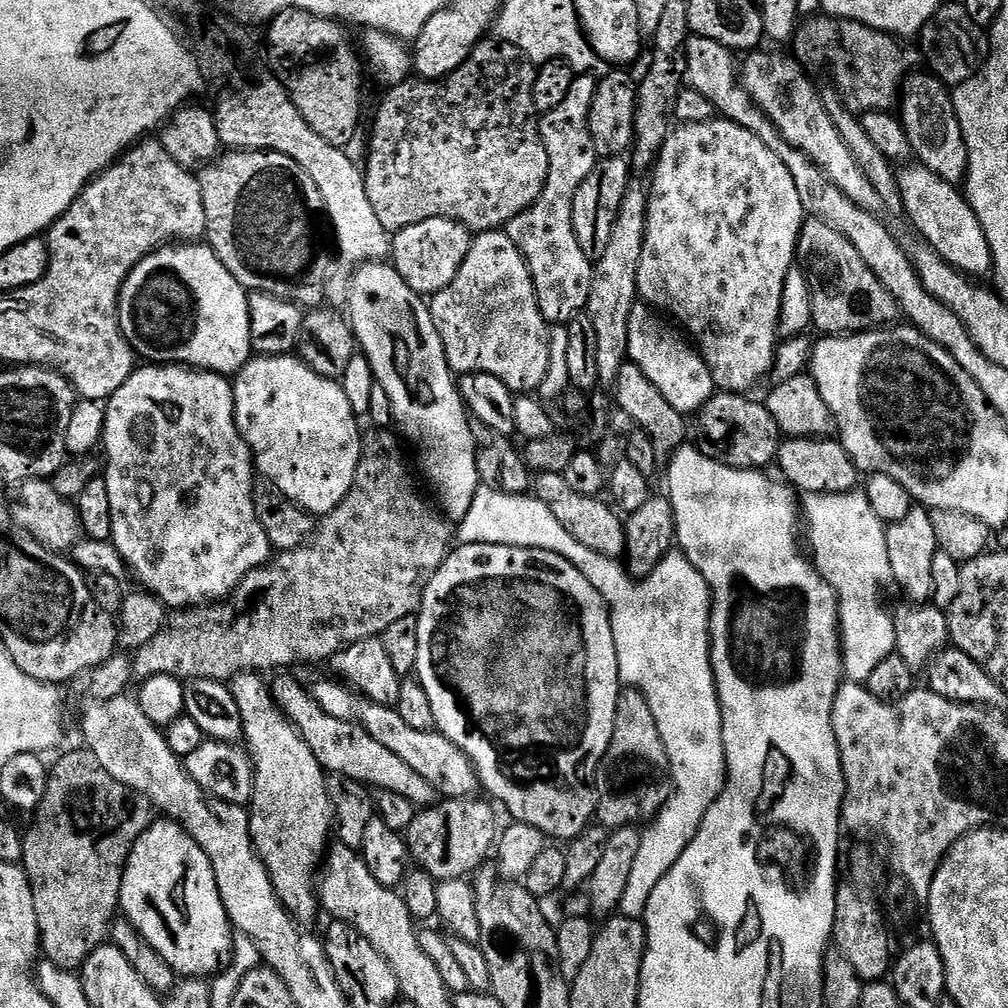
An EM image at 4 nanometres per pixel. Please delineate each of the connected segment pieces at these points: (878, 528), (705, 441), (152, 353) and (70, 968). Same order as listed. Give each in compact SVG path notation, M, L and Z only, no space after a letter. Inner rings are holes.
M860 490L829 496L805 495L802 516L806 524L808 520L810 559L832 584L840 601L844 675L852 682L867 682L878 664L896 650L893 613L887 612L880 601L880 587L892 580L886 526Z
M721 391L719 394L713 395L712 399L700 409L698 413L698 419L700 419L700 444L698 443L698 450L703 456L709 456L711 460L717 460L719 464L725 464L731 468L750 468L753 470L764 470L767 469L767 464L770 465L775 461L778 450L780 449L780 441L782 439L782 433L778 422L774 422L774 418L770 414L767 403L761 402L760 404L756 400L751 400L753 397L748 394L737 394L735 392Z
M207 243L165 246L142 258L126 278L120 291L120 329L133 352L148 364L178 364L202 372L236 374L254 356L248 294Z
M81 750L68 752L56 765L51 765L46 794L31 820L32 829L24 832L22 867L34 894L34 914L38 914L42 956L49 964L67 972L76 972L84 967L86 958L90 958L90 954L109 939L120 908L124 867L138 838L142 838L154 822L154 809L142 794L110 778L110 774L102 770L102 762L98 762L92 752Z

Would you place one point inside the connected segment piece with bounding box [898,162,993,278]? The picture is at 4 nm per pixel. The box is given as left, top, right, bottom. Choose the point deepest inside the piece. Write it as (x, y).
(938, 209)

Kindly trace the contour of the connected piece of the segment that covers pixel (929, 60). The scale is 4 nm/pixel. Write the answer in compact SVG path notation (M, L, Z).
M945 3L934 13L934 15L924 24L924 29L918 33L918 47L920 55L925 65L929 64L931 71L938 79L944 81L949 86L965 84L970 78L974 78L980 73L980 68L988 60L988 50L990 47L990 36L986 28L974 22L970 14L964 8L963 3Z

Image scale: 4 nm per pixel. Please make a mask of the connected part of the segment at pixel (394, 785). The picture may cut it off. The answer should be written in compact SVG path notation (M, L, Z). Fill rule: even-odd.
M280 674L275 681L271 681L272 697L276 699L276 704L280 711L295 724L296 729L304 736L304 741L314 750L314 758L324 767L325 773L339 774L346 778L354 778L359 784L367 784L373 789L382 792L393 792L402 794L406 802L416 805L417 809L429 807L438 800L438 793L422 774L417 774L398 754L391 750L386 750L386 746L381 746L370 738L370 734L359 722L352 720L334 718L318 706L318 702L313 698L311 691L307 687L303 688L292 674Z

